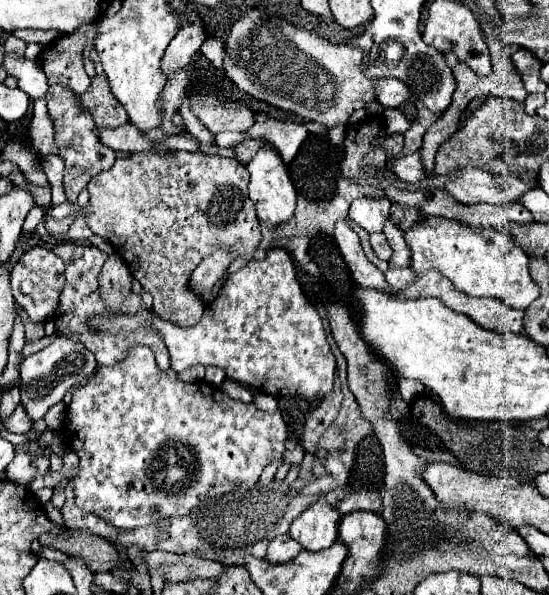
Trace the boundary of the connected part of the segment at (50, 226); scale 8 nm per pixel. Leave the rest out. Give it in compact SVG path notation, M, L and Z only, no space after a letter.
M69 215L68 217L58 221L47 217L45 221L46 229L50 234L61 234L66 232L72 224L73 218L74 215Z

